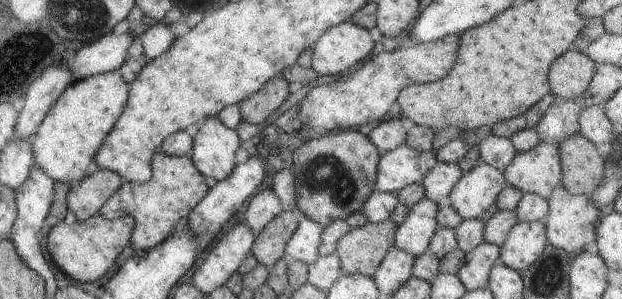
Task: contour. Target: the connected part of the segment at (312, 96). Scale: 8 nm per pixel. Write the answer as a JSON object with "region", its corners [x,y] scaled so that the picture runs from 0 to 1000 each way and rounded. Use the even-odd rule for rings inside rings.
{"region":[[[717,117],[691,140],[659,147],[614,171],[564,247],[550,254],[537,274],[506,288],[481,338],[479,408],[492,428],[521,452],[531,435],[569,428],[579,415],[614,405],[640,308],[653,284],[699,271],[720,247],[730,214],[736,167],[736,117]]]}

